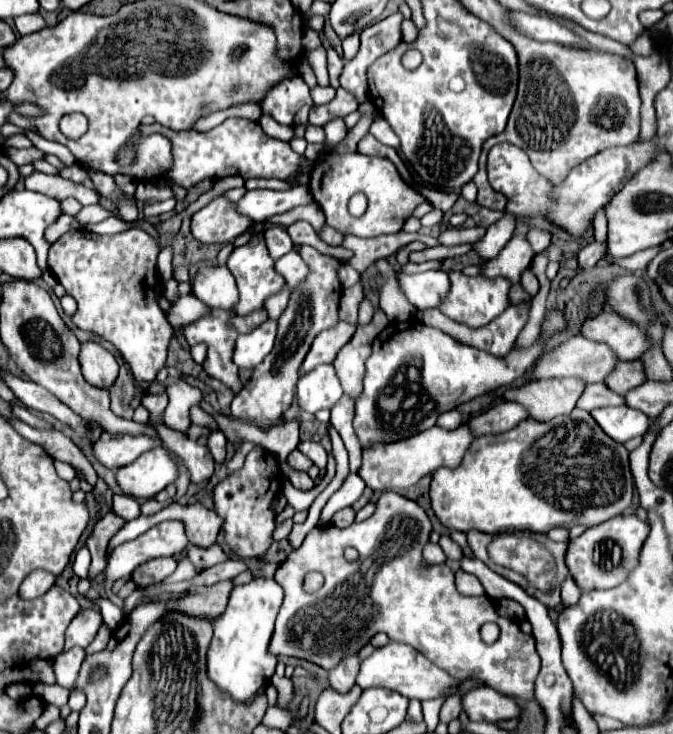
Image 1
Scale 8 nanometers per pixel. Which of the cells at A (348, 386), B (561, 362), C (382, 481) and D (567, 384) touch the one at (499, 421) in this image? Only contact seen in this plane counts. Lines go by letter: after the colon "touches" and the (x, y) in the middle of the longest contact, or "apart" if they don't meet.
A: apart
B: apart
C: touches (471, 429)
D: touches (521, 403)

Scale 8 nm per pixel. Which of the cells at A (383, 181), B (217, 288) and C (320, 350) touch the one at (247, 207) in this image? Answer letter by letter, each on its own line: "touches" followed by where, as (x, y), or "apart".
A: touches (310, 192)
B: apart
C: apart

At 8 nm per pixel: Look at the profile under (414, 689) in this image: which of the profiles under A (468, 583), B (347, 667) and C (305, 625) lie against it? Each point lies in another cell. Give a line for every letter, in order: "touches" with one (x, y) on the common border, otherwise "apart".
A: apart
B: touches (358, 672)
C: touches (427, 659)

